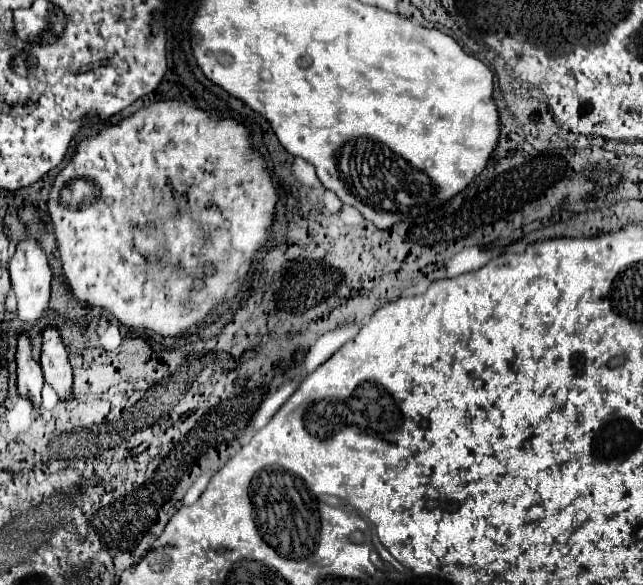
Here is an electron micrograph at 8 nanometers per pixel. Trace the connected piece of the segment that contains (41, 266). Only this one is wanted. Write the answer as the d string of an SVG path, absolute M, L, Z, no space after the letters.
M27 237L25 241L17 243L17 249L15 249L11 265L9 265L9 273L11 273L11 287L17 297L19 317L27 323L35 323L43 315L43 311L47 309L49 283L51 283L51 267L49 267L47 255L35 237Z

